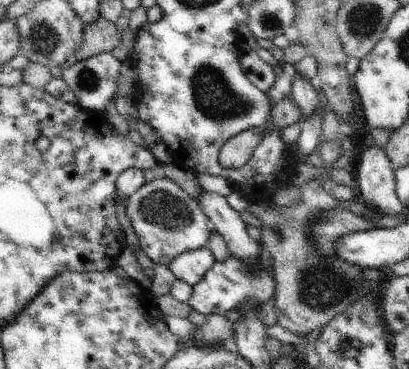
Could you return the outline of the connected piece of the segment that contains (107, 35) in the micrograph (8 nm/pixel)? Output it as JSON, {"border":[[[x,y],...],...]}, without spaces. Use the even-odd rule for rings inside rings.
{"border":[[[104,17],[96,20],[94,24],[84,27],[84,44],[73,57],[70,57],[64,67],[70,67],[77,62],[96,56],[97,54],[110,53],[121,40],[121,31],[113,22]]]}

